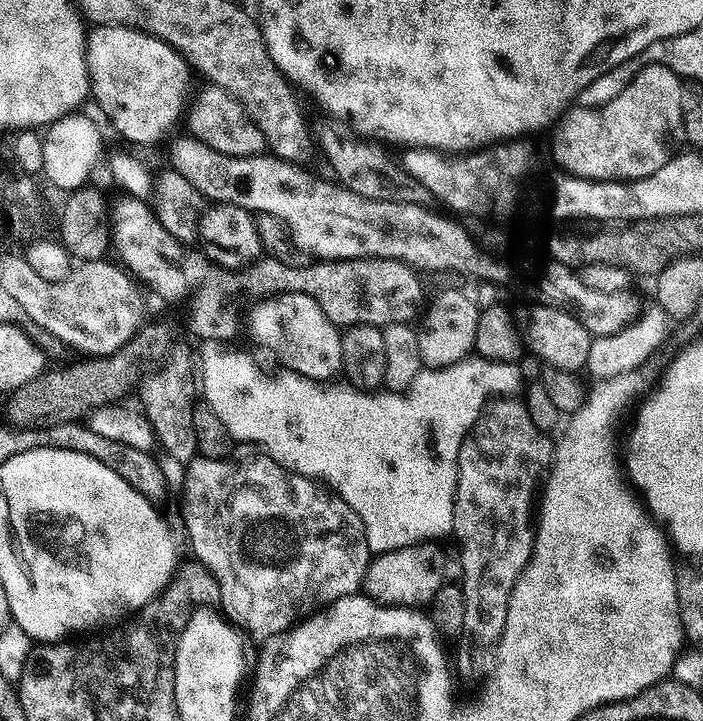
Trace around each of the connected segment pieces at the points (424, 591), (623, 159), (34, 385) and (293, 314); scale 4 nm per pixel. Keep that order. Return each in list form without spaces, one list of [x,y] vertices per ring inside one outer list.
[[[427,542],[379,553],[368,561],[363,591],[372,600],[380,604],[391,604],[394,608],[419,609],[431,605],[434,594],[438,594],[440,587],[446,583],[444,556],[436,548],[435,543]]]
[[[661,64],[646,66],[637,74],[630,86],[618,94],[618,98],[606,102],[601,108],[582,108],[573,106],[560,117],[555,125],[552,136],[552,156],[561,164],[563,171],[569,176],[579,176],[582,180],[593,182],[627,182],[641,180],[666,166],[666,162],[672,159],[676,144],[676,136],[681,135],[684,126],[685,81]]]
[[[133,338],[109,356],[86,358],[82,364],[72,364],[69,368],[49,367],[7,397],[7,423],[13,429],[53,428],[60,423],[83,421],[92,409],[103,404],[123,401],[124,395],[135,389],[137,373],[142,373],[139,369],[142,348],[139,347],[139,341]]]
[[[278,293],[257,299],[257,303],[248,312],[248,332],[265,348],[269,353],[278,350],[282,354],[281,363],[286,365],[291,371],[302,370],[302,376],[308,376],[312,380],[321,382],[331,379],[342,369],[342,346],[340,345],[341,329],[318,306],[314,298],[310,298],[302,293]]]

